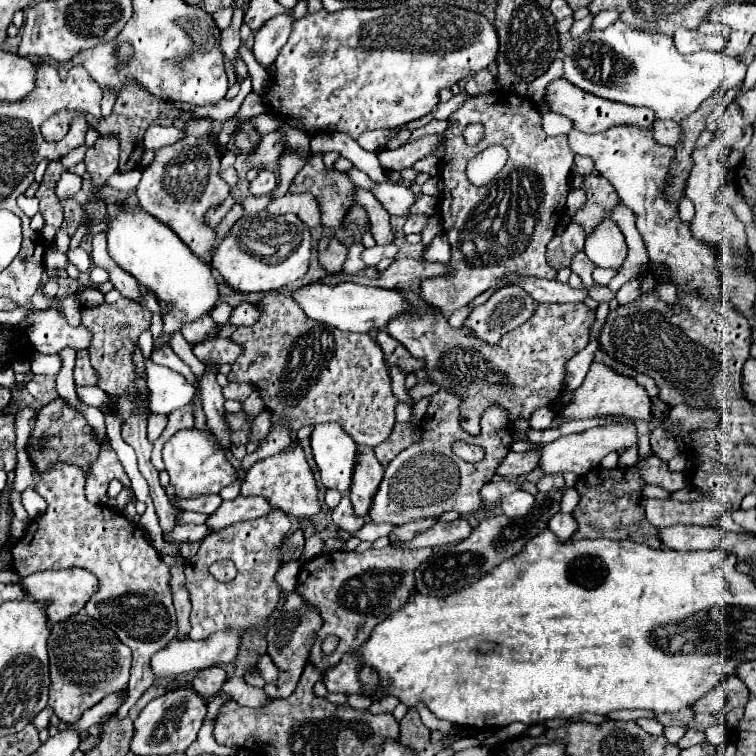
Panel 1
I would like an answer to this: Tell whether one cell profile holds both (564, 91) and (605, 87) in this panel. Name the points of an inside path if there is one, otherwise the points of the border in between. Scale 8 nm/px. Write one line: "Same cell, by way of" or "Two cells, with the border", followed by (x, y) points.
Two cells, with the border (564, 77), (575, 87), (586, 91), (586, 94), (597, 95), (597, 97), (608, 99), (610, 102), (649, 108), (655, 111), (658, 119)

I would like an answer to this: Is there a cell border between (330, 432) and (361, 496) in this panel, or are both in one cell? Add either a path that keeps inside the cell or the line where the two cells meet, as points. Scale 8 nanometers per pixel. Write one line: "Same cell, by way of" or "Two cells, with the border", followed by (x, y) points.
Two cells, with the border (348, 494), (349, 489), (351, 489), (353, 484), (353, 473), (356, 471), (357, 459), (359, 458), (358, 446)

